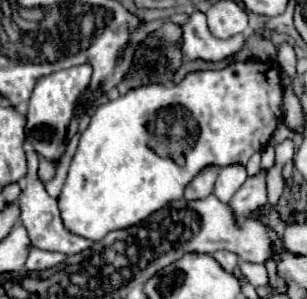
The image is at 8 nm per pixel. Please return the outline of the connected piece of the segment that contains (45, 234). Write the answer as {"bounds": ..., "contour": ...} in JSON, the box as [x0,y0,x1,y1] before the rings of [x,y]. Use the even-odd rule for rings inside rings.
{"bounds":[19,148,93,254],"contour":[[[27,148],[27,184],[25,184],[25,190],[21,192],[19,196],[19,208],[21,208],[21,222],[23,226],[27,228],[27,234],[29,234],[29,240],[35,248],[41,248],[41,250],[53,250],[53,252],[63,252],[63,254],[75,254],[75,252],[83,252],[87,250],[93,242],[87,240],[87,238],[81,238],[77,234],[71,234],[65,226],[63,226],[63,220],[59,216],[59,208],[57,208],[57,200],[53,200],[47,190],[45,190],[45,184],[39,180],[37,176],[37,168],[39,168],[39,154],[33,150],[33,148]]]}

